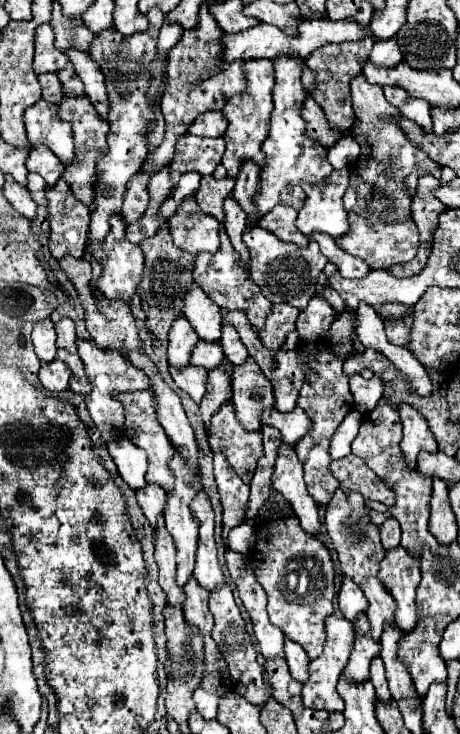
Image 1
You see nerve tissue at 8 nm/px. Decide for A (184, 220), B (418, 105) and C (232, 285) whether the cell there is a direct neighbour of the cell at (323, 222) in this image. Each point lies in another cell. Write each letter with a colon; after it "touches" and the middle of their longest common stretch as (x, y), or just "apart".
A: apart
B: apart
C: apart

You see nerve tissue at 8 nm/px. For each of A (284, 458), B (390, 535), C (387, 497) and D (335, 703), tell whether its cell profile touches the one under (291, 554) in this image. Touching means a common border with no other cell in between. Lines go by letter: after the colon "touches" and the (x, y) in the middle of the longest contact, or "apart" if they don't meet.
A: touches (301, 526)
B: apart
C: apart
D: touches (325, 637)

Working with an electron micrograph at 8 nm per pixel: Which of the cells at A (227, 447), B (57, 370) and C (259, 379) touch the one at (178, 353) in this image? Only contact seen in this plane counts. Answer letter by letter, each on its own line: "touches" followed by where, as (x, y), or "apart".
A: apart
B: apart
C: apart

